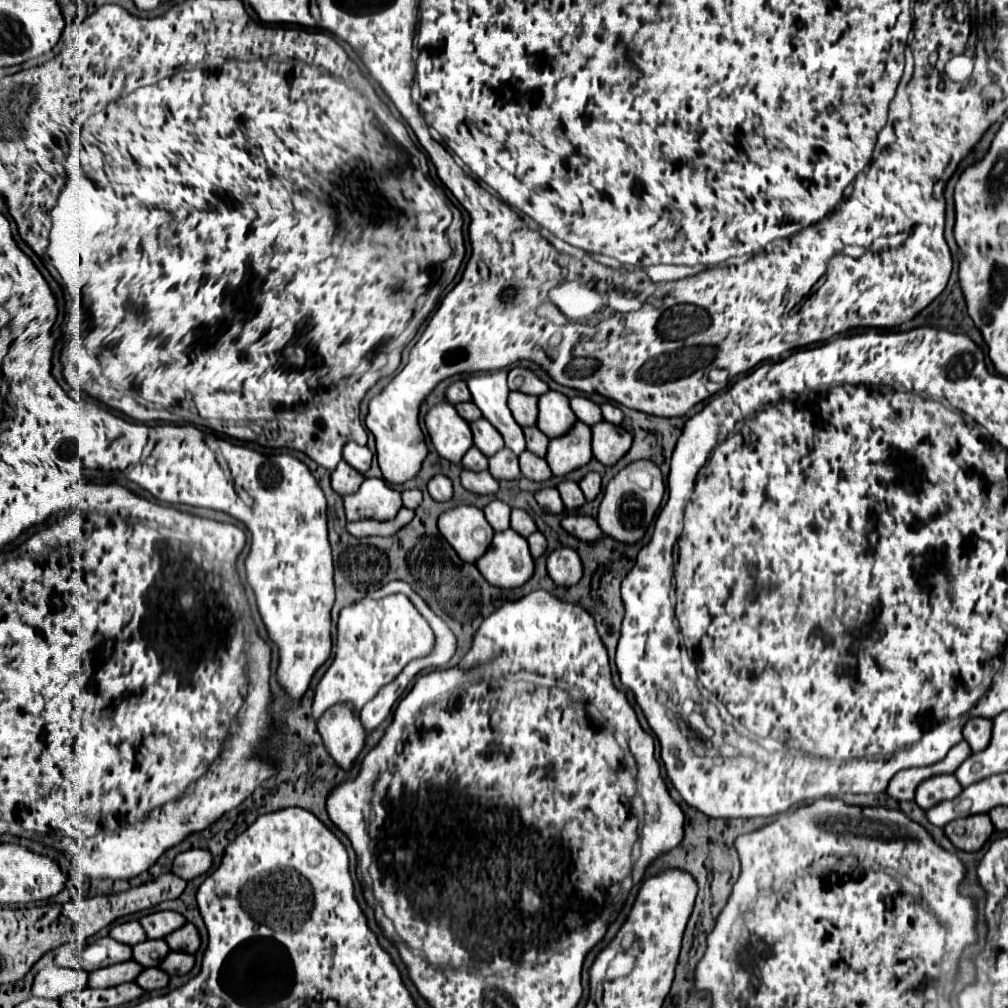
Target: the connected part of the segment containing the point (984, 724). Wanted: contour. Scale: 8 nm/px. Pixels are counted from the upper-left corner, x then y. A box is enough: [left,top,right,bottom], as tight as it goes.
[964,718,992,752]

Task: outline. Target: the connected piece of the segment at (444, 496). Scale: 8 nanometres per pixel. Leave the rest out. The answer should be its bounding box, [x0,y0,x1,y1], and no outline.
[428,474,454,502]

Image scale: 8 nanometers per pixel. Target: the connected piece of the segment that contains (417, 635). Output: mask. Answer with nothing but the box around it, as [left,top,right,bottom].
[312,594,434,721]

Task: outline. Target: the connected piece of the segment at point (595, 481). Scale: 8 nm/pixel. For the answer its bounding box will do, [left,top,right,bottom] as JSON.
[580,472,602,502]

